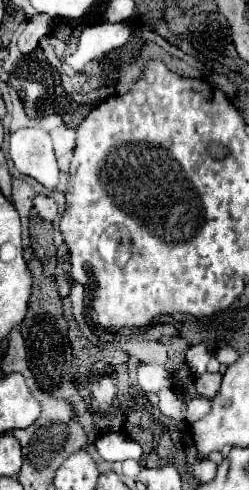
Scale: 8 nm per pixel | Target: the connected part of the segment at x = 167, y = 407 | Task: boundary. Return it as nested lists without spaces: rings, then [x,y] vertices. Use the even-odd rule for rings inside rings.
[[[172,389],[160,390],[158,392],[158,398],[160,398],[160,404],[158,406],[160,406],[160,410],[166,416],[170,416],[170,418],[174,418],[178,422],[184,422],[186,420],[186,404],[178,398]]]

